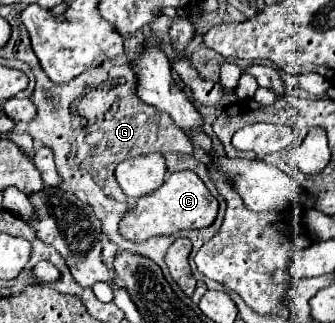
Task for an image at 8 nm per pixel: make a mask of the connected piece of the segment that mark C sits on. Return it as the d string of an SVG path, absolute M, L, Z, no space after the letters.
M183 170L183 172L173 172L169 174L169 178L163 182L161 188L157 188L155 192L141 196L135 204L135 208L131 208L127 212L127 216L121 222L121 234L129 240L141 242L147 240L151 236L159 236L159 234L175 234L179 230L193 230L193 228L205 228L209 226L215 216L217 216L217 200L215 196L207 190L207 186L201 182L201 178L191 172L191 170Z

